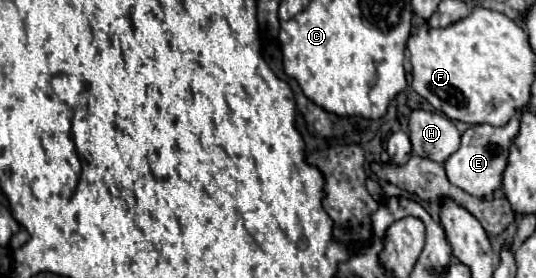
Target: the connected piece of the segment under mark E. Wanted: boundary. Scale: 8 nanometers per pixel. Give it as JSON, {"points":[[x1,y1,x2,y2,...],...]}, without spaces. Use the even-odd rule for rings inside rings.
{"points":[[519,117,511,119,503,127,493,125,473,125,461,137,461,147,445,161,445,171,449,181,473,197,487,197,501,185,501,175,507,165,507,149,517,135]]}

